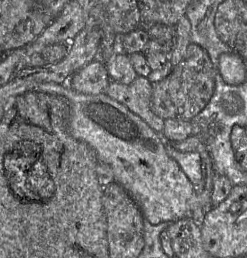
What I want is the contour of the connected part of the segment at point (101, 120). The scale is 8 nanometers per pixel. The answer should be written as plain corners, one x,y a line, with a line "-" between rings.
38,83
32,89
64,98
70,106
68,129
70,134
86,144
96,153
100,163
109,165
115,181
119,183
137,203
145,220
153,225
162,222
176,222
183,218
191,218
192,203
195,202
196,191
186,174
167,153
165,139
156,133
145,121
130,111
125,105
114,100
107,93
88,95
76,92
68,83

